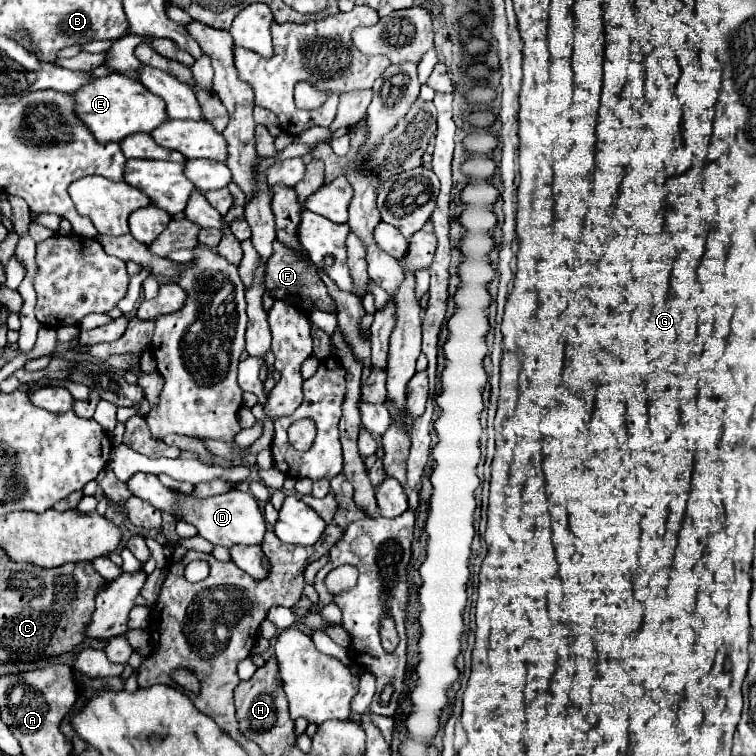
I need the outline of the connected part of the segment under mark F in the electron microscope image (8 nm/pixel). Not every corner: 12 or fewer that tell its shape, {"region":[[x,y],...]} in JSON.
{"region":[[273,242],[263,284],[305,316],[337,312],[315,264]]}

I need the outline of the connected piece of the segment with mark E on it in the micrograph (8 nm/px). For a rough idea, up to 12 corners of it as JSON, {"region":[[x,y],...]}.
{"region":[[117,72],[75,90],[75,116],[101,144],[151,132],[165,104]]}

